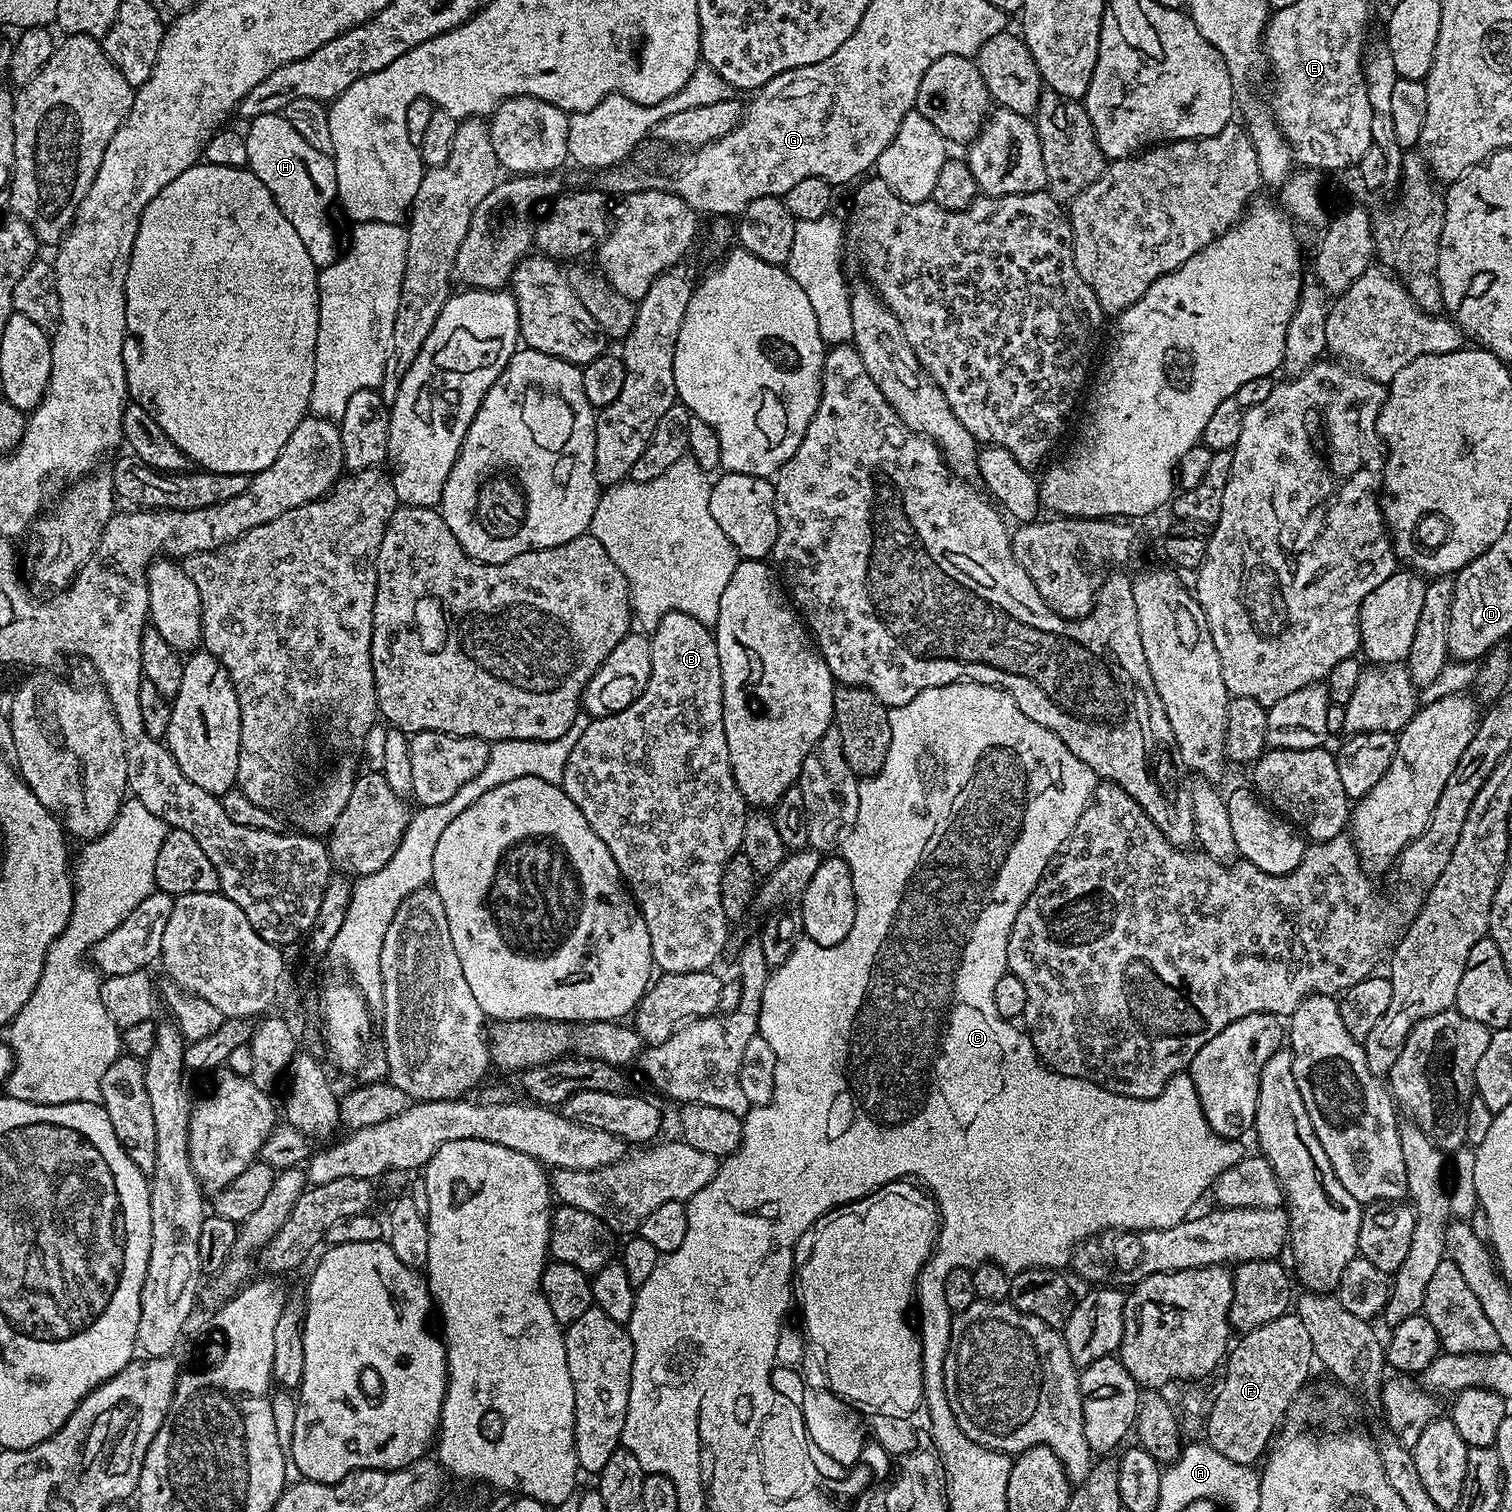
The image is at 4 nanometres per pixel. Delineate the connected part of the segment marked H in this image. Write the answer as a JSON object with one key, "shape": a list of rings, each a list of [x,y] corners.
{"shape":[[[271,112],[254,116],[249,124],[252,125],[244,132],[248,168],[260,179],[262,186],[270,190],[274,202],[278,202],[286,218],[290,218],[290,226],[298,230],[298,238],[302,238],[317,269],[330,266],[342,252],[341,245],[336,245],[336,228],[332,225],[332,204],[334,208],[337,203],[336,166],[332,163],[332,158],[326,154],[318,154],[318,150],[314,150],[314,146],[310,146],[310,142],[306,142],[306,138],[302,138],[302,134],[298,134],[298,130],[294,130],[294,126],[290,126],[290,122],[286,122],[282,114]]]}

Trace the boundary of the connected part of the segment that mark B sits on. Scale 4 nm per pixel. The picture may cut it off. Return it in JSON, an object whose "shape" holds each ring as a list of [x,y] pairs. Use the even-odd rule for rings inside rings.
{"shape":[[[668,612],[660,619],[658,626],[650,633],[650,682],[640,697],[626,710],[609,712],[608,715],[592,718],[585,723],[582,738],[574,742],[574,750],[570,750],[570,758],[566,758],[564,771],[564,792],[586,814],[586,822],[590,822],[590,830],[606,842],[606,850],[614,858],[620,876],[625,882],[632,898],[646,922],[646,930],[650,930],[650,950],[652,963],[661,973],[673,972],[707,972],[712,963],[724,952],[728,944],[728,928],[730,921],[722,910],[722,874],[724,867],[731,862],[733,856],[740,852],[742,830],[746,826],[749,809],[746,807],[744,795],[738,790],[736,779],[730,766],[730,746],[726,746],[726,730],[724,729],[724,691],[722,690],[722,666],[718,658],[718,646],[713,629],[709,625],[698,622],[698,618],[690,618],[690,614]]]}

